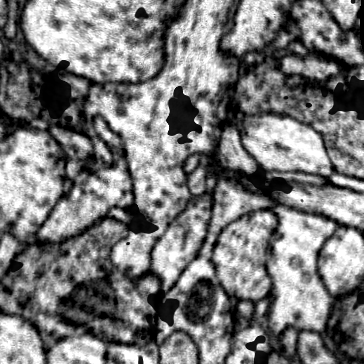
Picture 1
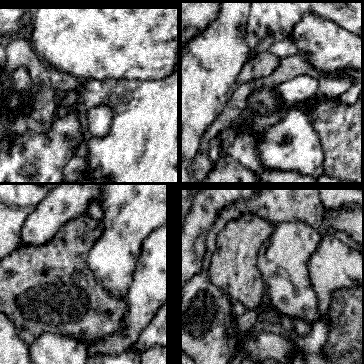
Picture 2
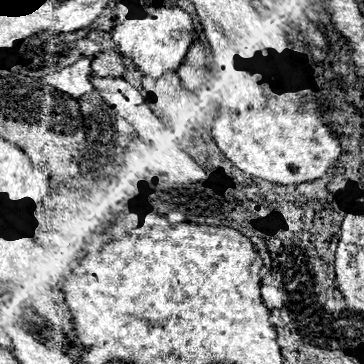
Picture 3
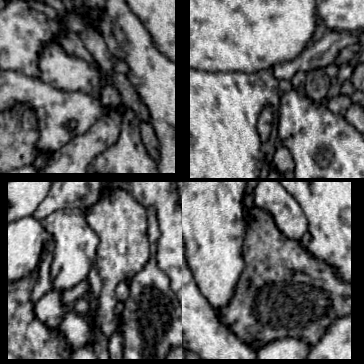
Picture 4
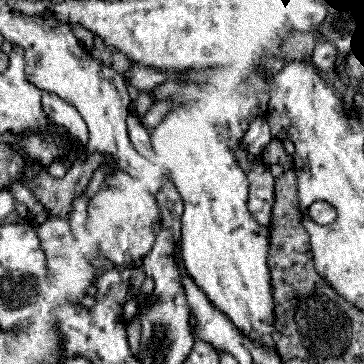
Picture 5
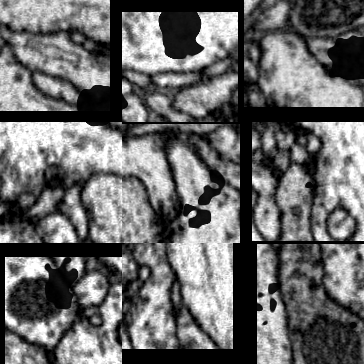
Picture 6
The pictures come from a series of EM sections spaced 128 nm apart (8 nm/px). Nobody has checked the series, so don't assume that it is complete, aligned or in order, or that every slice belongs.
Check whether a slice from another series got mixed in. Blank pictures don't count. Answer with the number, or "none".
3

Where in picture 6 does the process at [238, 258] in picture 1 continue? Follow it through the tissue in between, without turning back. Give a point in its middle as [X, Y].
[122, 223]

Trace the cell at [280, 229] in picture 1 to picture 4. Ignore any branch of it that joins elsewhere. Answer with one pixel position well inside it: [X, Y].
[76, 244]

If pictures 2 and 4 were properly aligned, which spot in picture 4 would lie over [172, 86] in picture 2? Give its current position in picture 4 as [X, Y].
[198, 79]

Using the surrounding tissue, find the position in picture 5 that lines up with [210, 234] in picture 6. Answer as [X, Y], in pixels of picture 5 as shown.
[215, 225]

